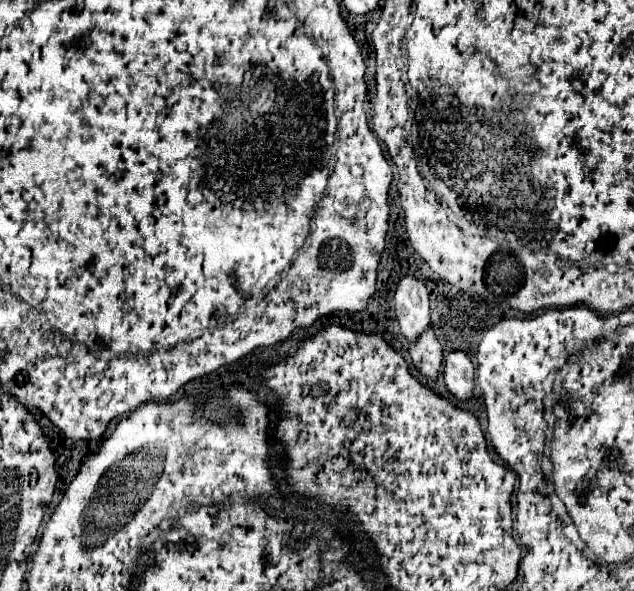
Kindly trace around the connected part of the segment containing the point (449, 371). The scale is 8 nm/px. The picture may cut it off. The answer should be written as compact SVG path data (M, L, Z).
M450 352L444 360L444 380L448 390L466 400L474 388L474 364L464 352Z

